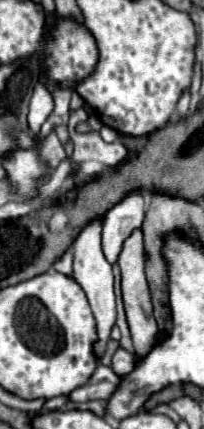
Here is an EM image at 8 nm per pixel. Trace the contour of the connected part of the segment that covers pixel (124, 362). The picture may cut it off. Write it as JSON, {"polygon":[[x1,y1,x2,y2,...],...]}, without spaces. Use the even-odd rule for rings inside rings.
{"polygon":[[119,347,115,351,115,355,113,355,113,365,111,367,113,367,113,371,117,375,127,375,127,373,131,373,135,369,135,363,137,363,137,357,133,353,125,351,123,347]]}

